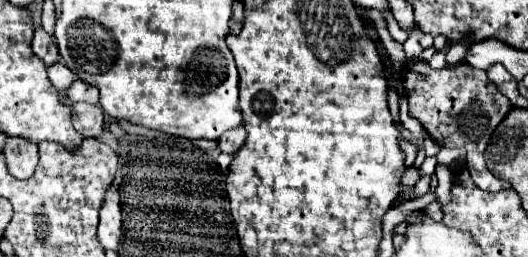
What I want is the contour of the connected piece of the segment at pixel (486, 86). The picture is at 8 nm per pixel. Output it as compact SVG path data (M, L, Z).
M416 60L404 66L402 80L410 102L410 116L416 118L432 136L432 140L440 146L466 148L468 170L476 186L488 192L500 192L510 188L508 182L496 178L490 170L486 170L484 164L484 150L488 146L488 140L512 108L510 100L500 94L498 88L486 78L486 72L468 66L468 62L446 66L442 70L432 70L426 62Z

